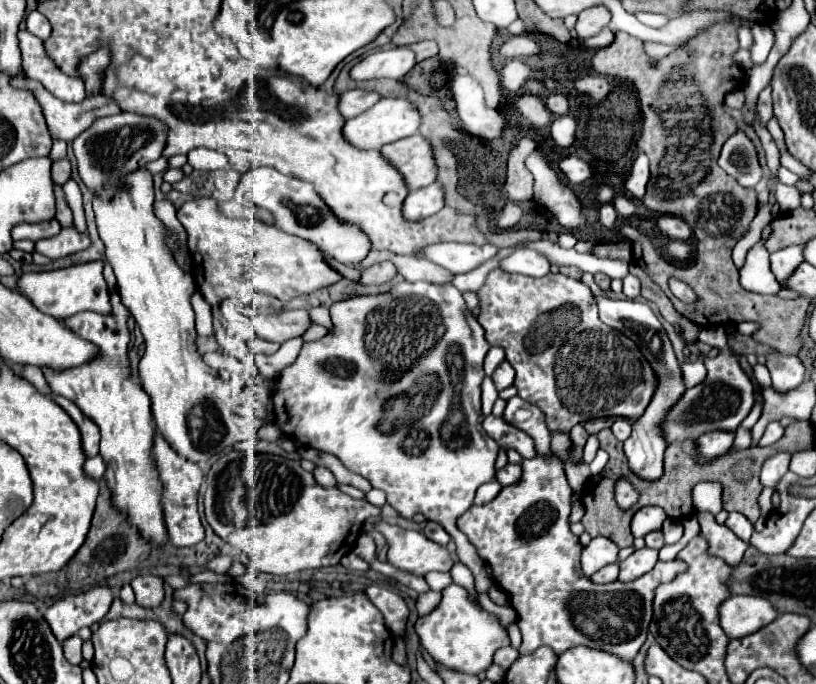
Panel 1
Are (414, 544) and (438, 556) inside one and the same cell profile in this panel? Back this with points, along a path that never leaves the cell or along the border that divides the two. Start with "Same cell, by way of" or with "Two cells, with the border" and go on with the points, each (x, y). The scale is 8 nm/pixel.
Same cell, by way of (431, 550)

